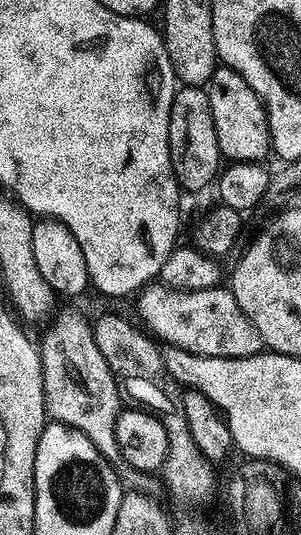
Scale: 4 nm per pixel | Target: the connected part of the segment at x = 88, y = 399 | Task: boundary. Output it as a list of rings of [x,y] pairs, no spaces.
[[[71,307],[65,308],[64,311],[56,310],[54,317],[55,320],[43,331],[43,340],[38,340],[37,343],[43,370],[43,410],[46,418],[85,433],[85,437],[89,437],[89,441],[93,441],[93,445],[103,454],[109,466],[121,473],[124,480],[136,478],[137,472],[127,466],[119,455],[119,446],[115,437],[115,425],[121,410],[118,387],[120,384],[117,382],[117,376],[109,369],[105,357],[101,357],[101,349],[97,349],[92,324],[89,319],[87,323],[86,317],[81,312],[74,311]]]

